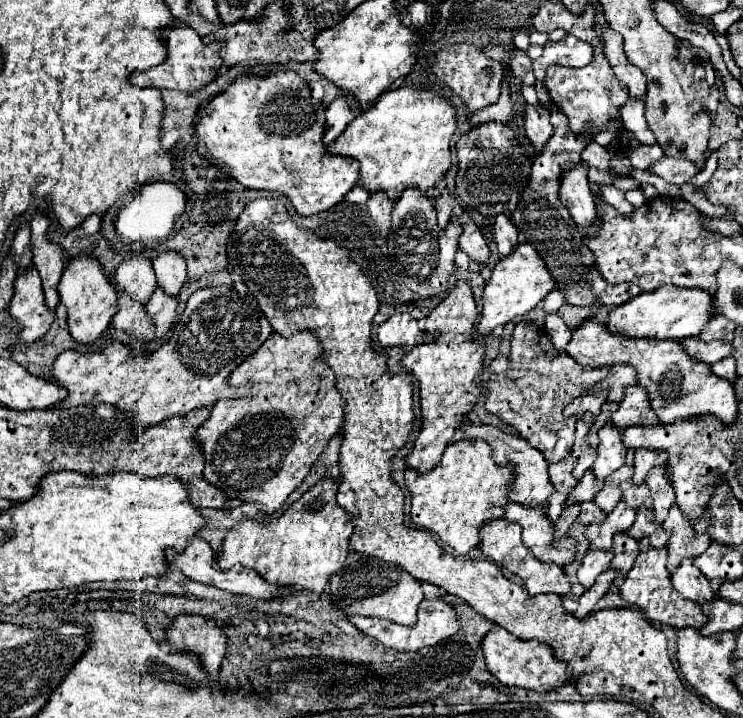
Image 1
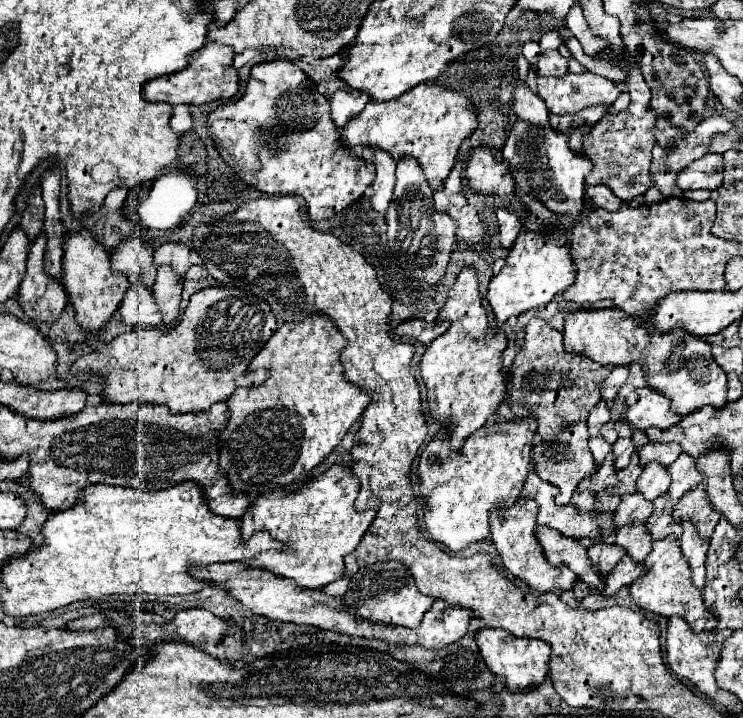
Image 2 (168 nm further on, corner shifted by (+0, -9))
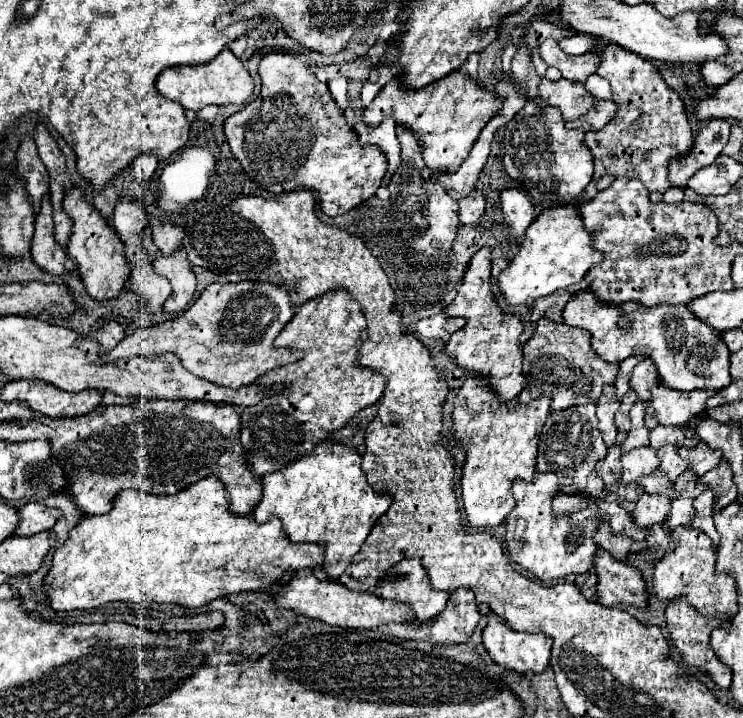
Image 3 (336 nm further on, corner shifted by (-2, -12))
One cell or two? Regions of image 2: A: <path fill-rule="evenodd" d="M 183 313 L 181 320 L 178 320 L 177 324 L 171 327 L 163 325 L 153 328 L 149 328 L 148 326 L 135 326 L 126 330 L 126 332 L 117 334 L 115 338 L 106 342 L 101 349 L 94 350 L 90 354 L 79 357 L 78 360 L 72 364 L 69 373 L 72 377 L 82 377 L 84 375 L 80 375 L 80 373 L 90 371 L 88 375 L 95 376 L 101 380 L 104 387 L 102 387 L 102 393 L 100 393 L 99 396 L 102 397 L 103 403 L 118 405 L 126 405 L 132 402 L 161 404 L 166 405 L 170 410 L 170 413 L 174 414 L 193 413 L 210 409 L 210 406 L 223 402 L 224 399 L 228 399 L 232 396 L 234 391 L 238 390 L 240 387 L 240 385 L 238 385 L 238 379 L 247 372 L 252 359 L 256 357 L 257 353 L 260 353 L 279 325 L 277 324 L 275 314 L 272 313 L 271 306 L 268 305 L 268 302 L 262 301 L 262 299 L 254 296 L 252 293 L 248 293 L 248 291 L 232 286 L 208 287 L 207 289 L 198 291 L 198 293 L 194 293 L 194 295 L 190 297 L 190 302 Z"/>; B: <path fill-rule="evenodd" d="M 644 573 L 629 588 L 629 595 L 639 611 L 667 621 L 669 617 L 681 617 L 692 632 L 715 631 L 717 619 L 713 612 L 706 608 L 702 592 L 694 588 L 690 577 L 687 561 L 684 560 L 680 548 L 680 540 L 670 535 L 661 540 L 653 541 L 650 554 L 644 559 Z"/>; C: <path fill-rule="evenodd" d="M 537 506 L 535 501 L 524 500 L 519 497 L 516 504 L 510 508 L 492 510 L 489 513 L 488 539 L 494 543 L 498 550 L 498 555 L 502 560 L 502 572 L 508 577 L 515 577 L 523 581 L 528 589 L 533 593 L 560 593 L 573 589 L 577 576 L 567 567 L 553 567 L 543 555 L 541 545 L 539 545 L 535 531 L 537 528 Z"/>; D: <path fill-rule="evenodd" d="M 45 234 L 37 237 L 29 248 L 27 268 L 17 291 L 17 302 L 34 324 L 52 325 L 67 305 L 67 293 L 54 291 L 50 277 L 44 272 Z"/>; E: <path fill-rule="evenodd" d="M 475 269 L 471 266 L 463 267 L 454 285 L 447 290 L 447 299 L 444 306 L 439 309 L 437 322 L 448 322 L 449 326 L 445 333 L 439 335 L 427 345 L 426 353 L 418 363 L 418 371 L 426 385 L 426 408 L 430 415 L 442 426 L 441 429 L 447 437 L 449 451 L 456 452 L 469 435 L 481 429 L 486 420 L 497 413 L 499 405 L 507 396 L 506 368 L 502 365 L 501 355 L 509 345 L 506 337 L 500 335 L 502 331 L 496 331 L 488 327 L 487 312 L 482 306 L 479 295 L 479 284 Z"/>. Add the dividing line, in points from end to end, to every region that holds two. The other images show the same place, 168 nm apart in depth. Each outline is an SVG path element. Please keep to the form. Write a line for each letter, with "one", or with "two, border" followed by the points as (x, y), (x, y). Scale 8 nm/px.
A: one
B: one
C: one
D: one
E: one

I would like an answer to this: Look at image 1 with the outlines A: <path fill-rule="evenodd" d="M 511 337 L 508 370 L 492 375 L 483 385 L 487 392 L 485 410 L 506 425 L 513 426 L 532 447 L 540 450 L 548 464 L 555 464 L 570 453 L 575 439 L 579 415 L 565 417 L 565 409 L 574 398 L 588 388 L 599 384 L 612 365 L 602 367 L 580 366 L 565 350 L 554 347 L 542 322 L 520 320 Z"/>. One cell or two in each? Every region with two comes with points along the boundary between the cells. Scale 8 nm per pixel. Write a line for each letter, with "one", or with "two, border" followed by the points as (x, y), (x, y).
A: one

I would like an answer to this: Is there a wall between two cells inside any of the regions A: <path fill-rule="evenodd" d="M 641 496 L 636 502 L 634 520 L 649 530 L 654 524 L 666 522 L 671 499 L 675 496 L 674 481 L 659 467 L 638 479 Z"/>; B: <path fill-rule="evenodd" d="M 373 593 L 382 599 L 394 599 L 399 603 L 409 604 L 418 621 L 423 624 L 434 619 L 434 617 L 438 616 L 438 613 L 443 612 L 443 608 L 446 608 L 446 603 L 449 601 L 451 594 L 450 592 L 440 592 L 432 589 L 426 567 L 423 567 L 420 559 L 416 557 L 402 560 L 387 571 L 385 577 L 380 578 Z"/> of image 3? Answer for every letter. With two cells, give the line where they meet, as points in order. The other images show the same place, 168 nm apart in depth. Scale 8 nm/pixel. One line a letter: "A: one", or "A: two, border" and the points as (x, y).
A: two, border (641, 491), (643, 490), (651, 494), (666, 494), (671, 498)
B: one

